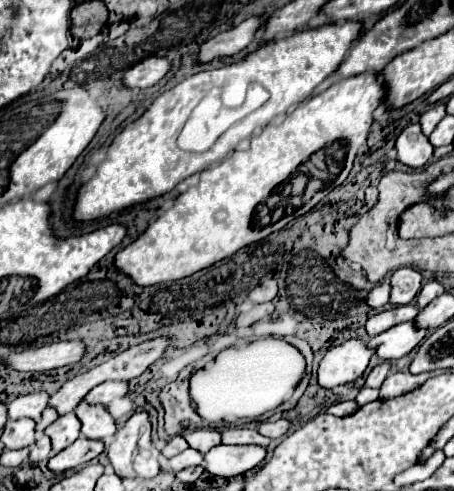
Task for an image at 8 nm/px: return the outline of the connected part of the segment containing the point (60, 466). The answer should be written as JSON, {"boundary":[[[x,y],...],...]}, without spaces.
{"boundary":[[[79,437],[75,443],[71,443],[69,447],[65,447],[63,451],[59,451],[57,455],[53,455],[49,459],[49,469],[63,473],[75,467],[81,467],[89,461],[93,461],[99,453],[103,453],[103,443],[101,441],[91,441],[85,437]]]}

